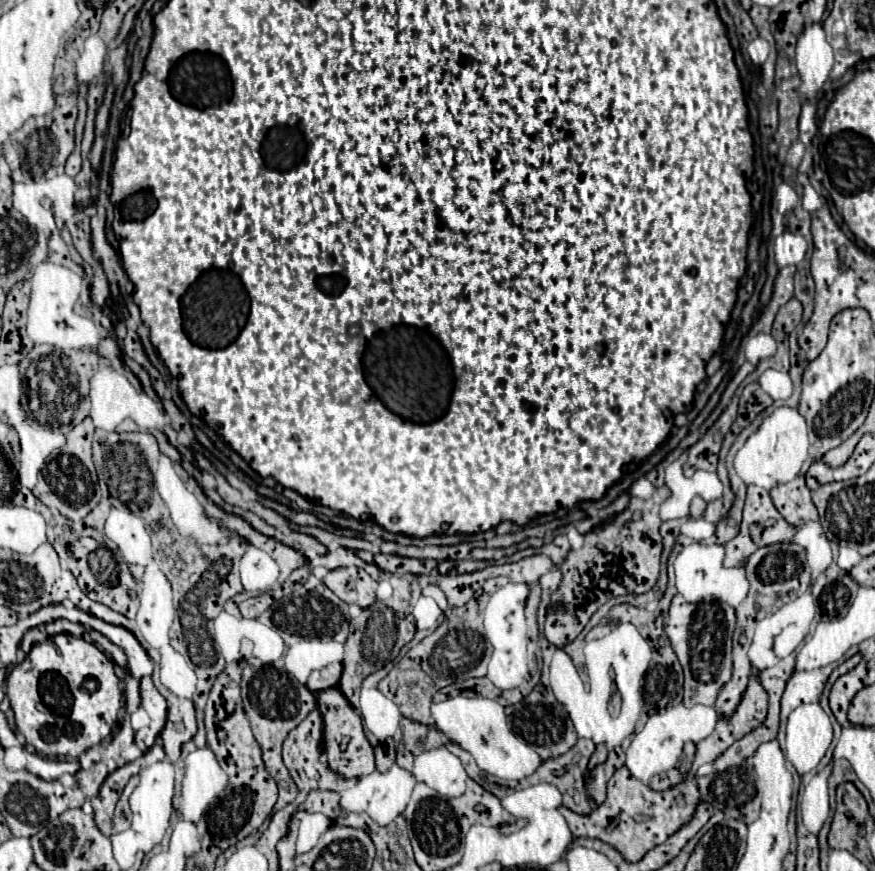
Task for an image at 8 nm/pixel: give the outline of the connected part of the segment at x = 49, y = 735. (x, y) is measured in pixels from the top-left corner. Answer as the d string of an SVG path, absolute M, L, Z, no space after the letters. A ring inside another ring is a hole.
M71 634L49 636L43 644L35 644L21 664L7 678L7 696L11 700L11 710L15 714L17 730L25 740L45 756L65 756L79 758L85 750L99 744L113 732L117 714L121 710L121 690L119 678L115 676L113 662L91 642L75 638Z

